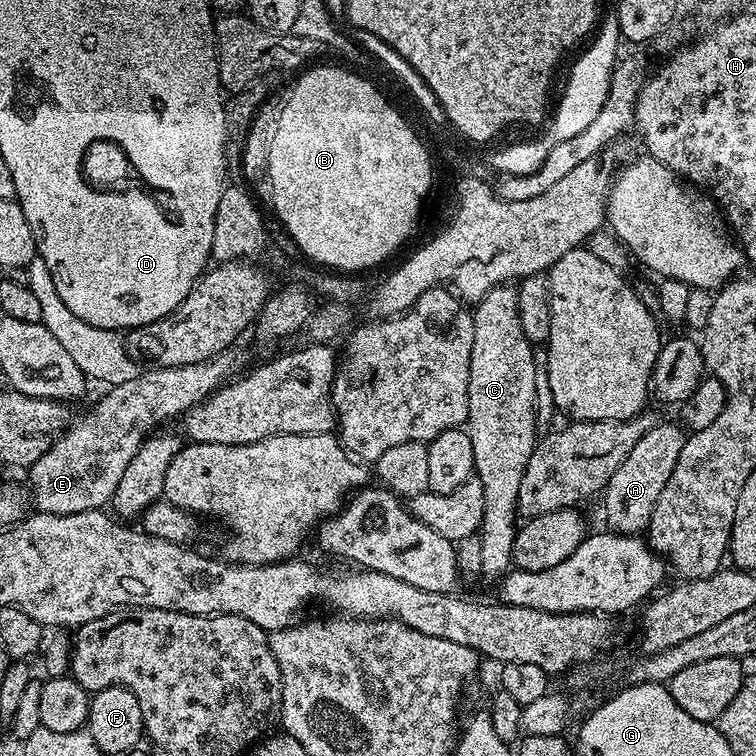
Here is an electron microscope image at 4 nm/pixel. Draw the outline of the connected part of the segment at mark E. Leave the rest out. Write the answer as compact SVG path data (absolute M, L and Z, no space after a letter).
M233 346L220 351L209 360L203 360L202 363L152 368L148 370L150 372L137 375L129 382L111 385L84 420L73 423L50 450L32 467L29 467L28 486L35 509L39 512L66 514L97 511L109 505L124 471L148 436L157 431L160 424L176 416L178 418L185 415L194 405L200 404L206 397L212 395L217 388L226 384L235 375L234 371L236 374L241 373L247 360L248 356L240 349L240 346Z

